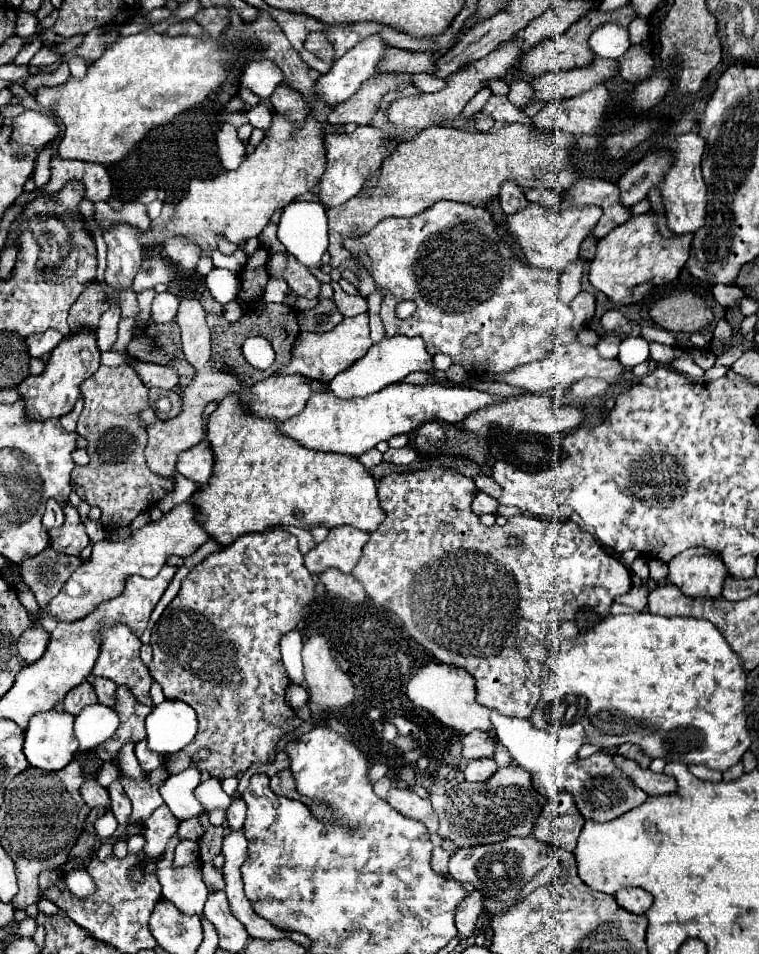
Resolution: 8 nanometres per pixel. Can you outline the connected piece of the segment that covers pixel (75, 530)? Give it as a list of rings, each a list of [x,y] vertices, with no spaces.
[[[65,504],[63,512],[65,512],[63,526],[49,530],[51,546],[61,554],[79,556],[79,552],[89,544],[89,536],[85,532],[85,526],[79,520],[77,508],[73,508],[71,504]]]

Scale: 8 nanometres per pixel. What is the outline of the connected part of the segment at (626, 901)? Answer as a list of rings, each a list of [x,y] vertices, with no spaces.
[[[623,888],[615,894],[617,904],[631,914],[645,914],[651,908],[653,896],[643,888]]]

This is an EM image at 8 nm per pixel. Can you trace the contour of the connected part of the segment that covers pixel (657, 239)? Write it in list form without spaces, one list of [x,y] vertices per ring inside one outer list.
[[[641,214],[629,218],[625,224],[617,226],[605,238],[599,240],[597,254],[589,264],[589,282],[593,288],[603,292],[613,304],[631,304],[631,300],[635,298],[633,290],[637,286],[671,284],[679,276],[681,268],[687,262],[691,238],[693,234],[661,238],[661,234],[657,232],[655,214]]]

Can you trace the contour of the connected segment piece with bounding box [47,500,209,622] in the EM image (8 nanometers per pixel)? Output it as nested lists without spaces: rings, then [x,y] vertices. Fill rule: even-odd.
[[[191,500],[183,502],[181,506],[173,508],[169,514],[165,514],[157,522],[149,522],[147,526],[133,530],[133,534],[125,540],[101,540],[93,544],[93,556],[89,562],[83,562],[73,576],[65,582],[61,592],[51,600],[49,614],[57,622],[75,622],[91,614],[101,602],[111,600],[119,596],[125,588],[127,578],[139,574],[143,578],[155,578],[169,556],[177,554],[181,558],[187,558],[193,554],[201,544],[209,540],[207,532],[197,524],[195,510]]]

